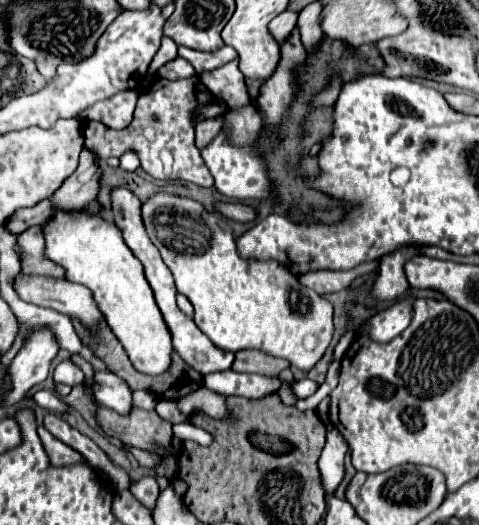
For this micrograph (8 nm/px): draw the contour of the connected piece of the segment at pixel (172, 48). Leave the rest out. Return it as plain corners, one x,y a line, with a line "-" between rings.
163,36
161,48
159,48
159,52
155,54
155,58
153,58
151,66
149,66
149,72
147,72
145,80
143,80
143,86
149,84
149,76
155,76
155,72
157,72
163,64
167,64
167,62
171,62
171,60
175,60
175,58
177,58
177,44
173,44
173,40
169,40
167,36

